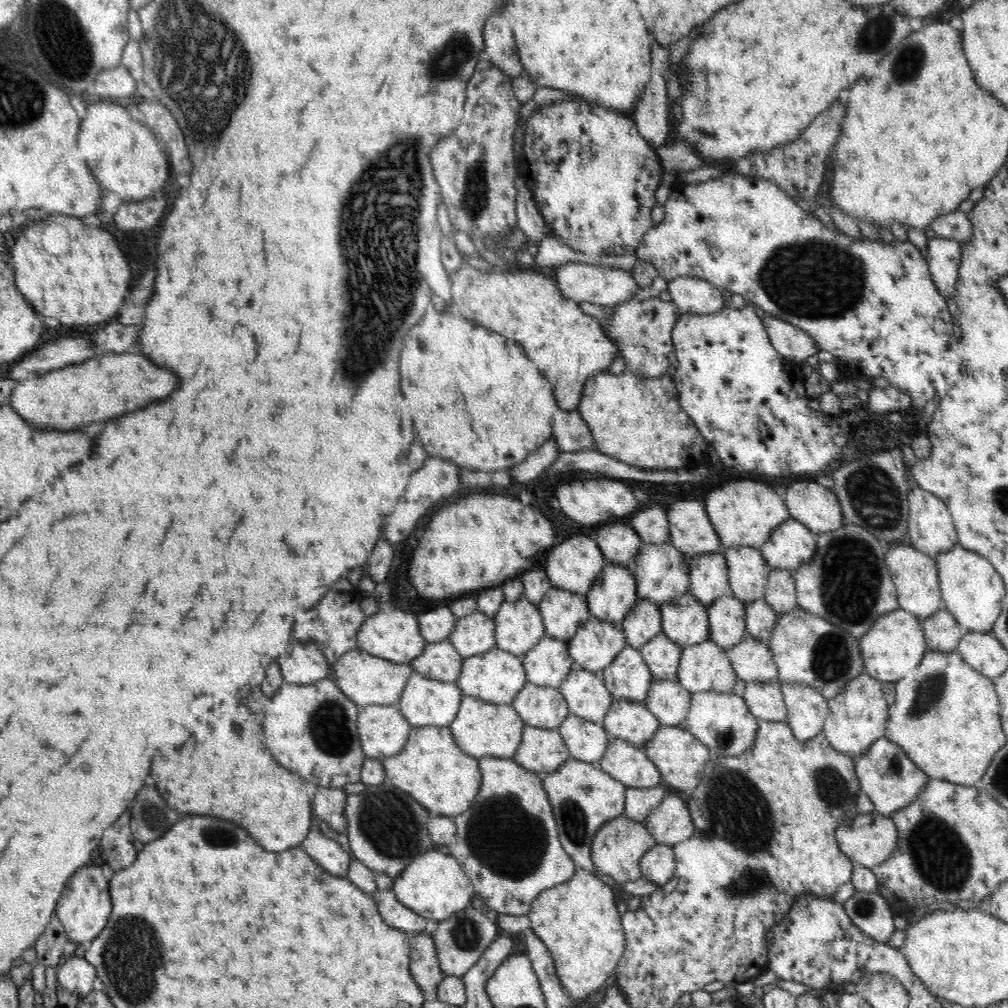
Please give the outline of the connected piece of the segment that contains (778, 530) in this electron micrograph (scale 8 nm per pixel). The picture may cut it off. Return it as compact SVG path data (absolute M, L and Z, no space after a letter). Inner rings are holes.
M790 517L777 526L761 546L761 555L772 569L795 571L816 552L817 534Z

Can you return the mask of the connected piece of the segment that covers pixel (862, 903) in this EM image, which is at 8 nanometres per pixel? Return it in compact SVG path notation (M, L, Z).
M856 891L843 905L853 924L862 933L881 943L888 943L896 930L888 901L878 892Z

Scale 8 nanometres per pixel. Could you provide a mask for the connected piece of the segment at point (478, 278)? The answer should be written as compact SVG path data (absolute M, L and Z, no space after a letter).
M460 266L450 274L449 288L452 288L452 310L502 336L508 336L524 346L526 356L536 364L536 368L550 382L559 410L576 410L582 397L584 383L595 374L606 371L613 358L618 355L618 347L605 332L601 321L582 313L580 307L568 301L559 291L551 276L530 273L526 269L505 270L503 272L480 271L471 266Z

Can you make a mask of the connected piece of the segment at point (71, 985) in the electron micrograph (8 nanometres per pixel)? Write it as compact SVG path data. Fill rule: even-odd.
M70 951L62 963L55 967L57 984L68 992L85 995L94 988L97 970L84 957L77 957Z

